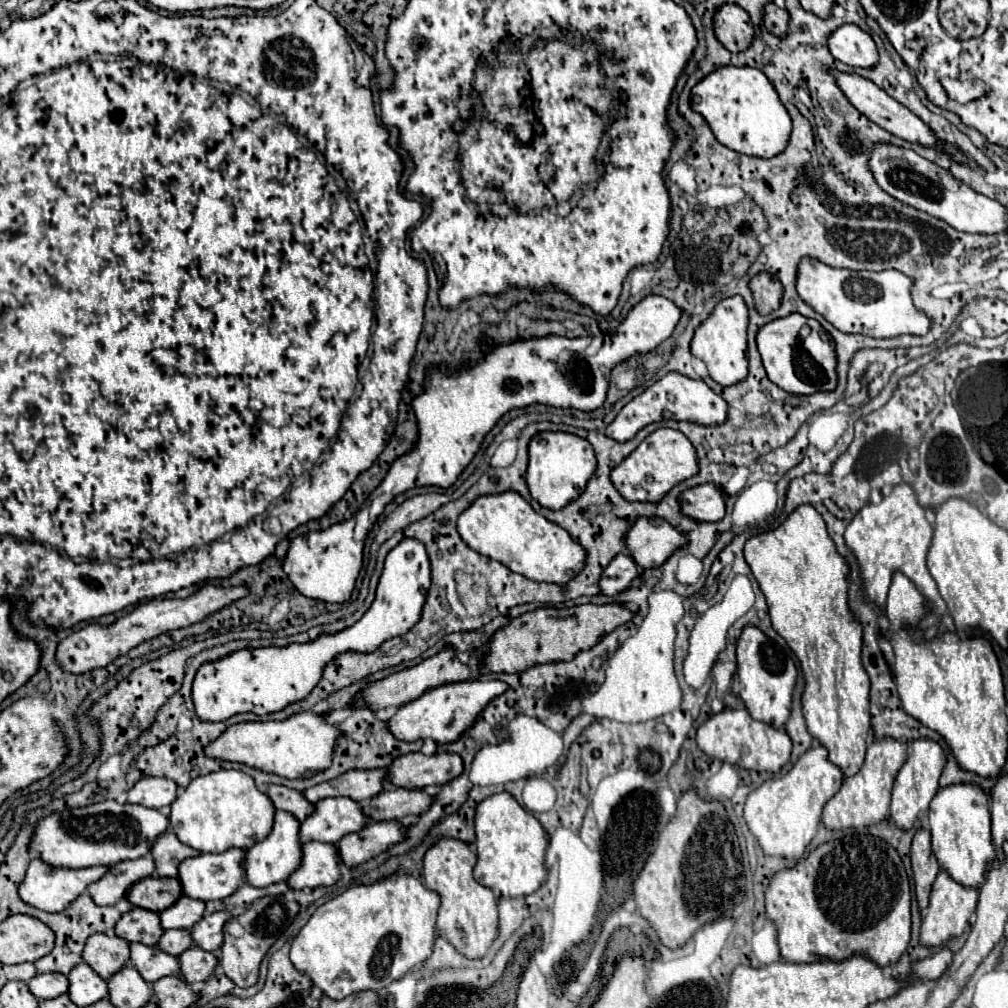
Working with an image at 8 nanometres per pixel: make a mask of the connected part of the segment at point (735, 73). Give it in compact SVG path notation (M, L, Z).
M747 66L717 68L693 88L691 106L695 112L703 114L715 138L723 146L739 154L773 158L787 148L791 136L791 116L787 108L781 104L773 84L757 68Z

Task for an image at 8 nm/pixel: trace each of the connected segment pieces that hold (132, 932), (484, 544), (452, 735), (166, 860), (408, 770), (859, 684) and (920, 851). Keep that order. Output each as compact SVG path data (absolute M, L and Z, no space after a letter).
M133 908L131 912L123 914L123 918L117 922L115 934L127 942L141 942L147 946L155 946L155 942L159 942L163 934L159 912Z
M517 492L477 498L459 516L457 530L469 548L535 582L567 584L579 574L579 570L583 570L583 562L587 558L583 546L579 546L567 530L537 514Z
M465 680L465 682L453 682L443 684L433 690L427 690L421 698L411 700L403 704L397 714L389 720L389 730L397 740L413 742L413 740L427 740L433 738L437 744L455 742L475 718L479 718L479 710L491 702L491 698L497 698L499 694L507 692L507 684L501 680Z
M167 830L165 834L161 834L151 850L151 856L157 864L157 874L159 876L167 876L167 878L175 878L179 874L179 862L183 862L183 858L191 858L199 854L197 850L189 848L187 844L179 842L179 838L175 836L173 830Z
M421 752L405 754L393 760L389 766L389 780L395 786L415 790L431 784L447 784L463 772L463 760L459 754L433 754L425 756Z
M799 506L783 526L769 530L765 534L753 536L745 544L745 560L767 598L769 616L775 632L785 638L789 648L801 662L805 676L803 692L803 716L809 734L827 748L827 758L831 764L839 766L843 776L857 774L865 760L865 750L869 742L869 678L861 664L863 630L853 618L847 606L847 562L837 554L831 536L827 534L821 514L813 506Z
M917 830L911 848L911 864L913 864L913 882L915 882L915 898L919 908L925 910L929 904L931 886L939 874L937 858L931 850L931 834L927 830Z

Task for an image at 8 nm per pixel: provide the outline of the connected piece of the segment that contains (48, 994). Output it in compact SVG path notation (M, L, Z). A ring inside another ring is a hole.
M37 974L27 984L29 984L29 990L41 1000L57 998L69 990L69 982L65 974Z

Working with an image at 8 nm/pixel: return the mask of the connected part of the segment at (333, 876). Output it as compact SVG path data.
M307 842L303 844L301 866L289 876L287 884L295 890L333 886L341 876L341 858L335 844Z

